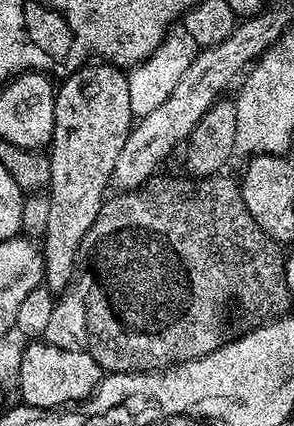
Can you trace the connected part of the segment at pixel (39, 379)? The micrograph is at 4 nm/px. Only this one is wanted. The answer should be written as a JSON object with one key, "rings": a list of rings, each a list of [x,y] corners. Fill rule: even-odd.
{"rings":[[[33,341],[21,359],[17,391],[20,391],[20,400],[24,404],[54,410],[68,406],[69,401],[86,400],[93,395],[102,378],[101,367],[85,349],[62,350],[44,341]]]}

